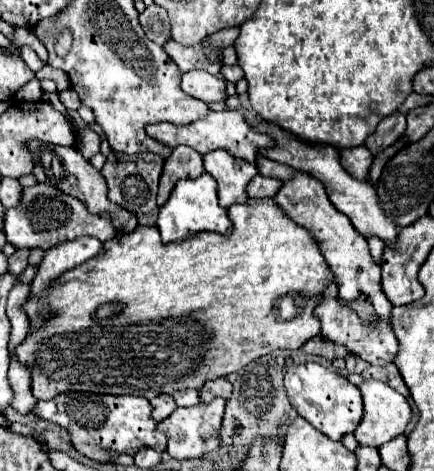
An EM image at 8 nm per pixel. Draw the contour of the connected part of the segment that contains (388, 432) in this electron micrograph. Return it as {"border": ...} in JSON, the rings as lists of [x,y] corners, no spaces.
{"border":[[[362,381],[358,385],[358,389],[360,389],[362,399],[364,399],[364,417],[362,417],[362,421],[358,423],[358,427],[354,431],[358,443],[360,445],[370,445],[370,447],[380,447],[386,441],[402,435],[408,421],[410,421],[410,415],[412,415],[408,401],[384,381]]]}

